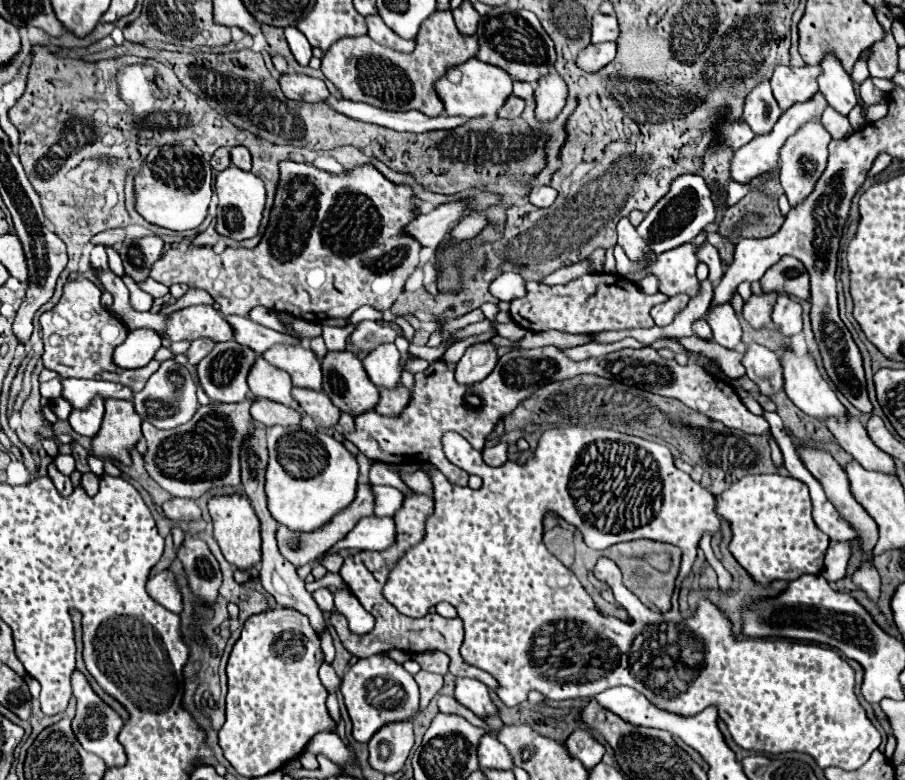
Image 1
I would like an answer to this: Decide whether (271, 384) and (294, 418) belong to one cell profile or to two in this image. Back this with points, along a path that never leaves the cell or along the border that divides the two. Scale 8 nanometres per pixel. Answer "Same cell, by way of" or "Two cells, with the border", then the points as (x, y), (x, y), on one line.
Two cells, with the border (250, 395), (262, 397), (268, 400), (274, 400), (274, 402), (288, 405), (290, 408), (296, 409), (297, 411), (300, 410)

